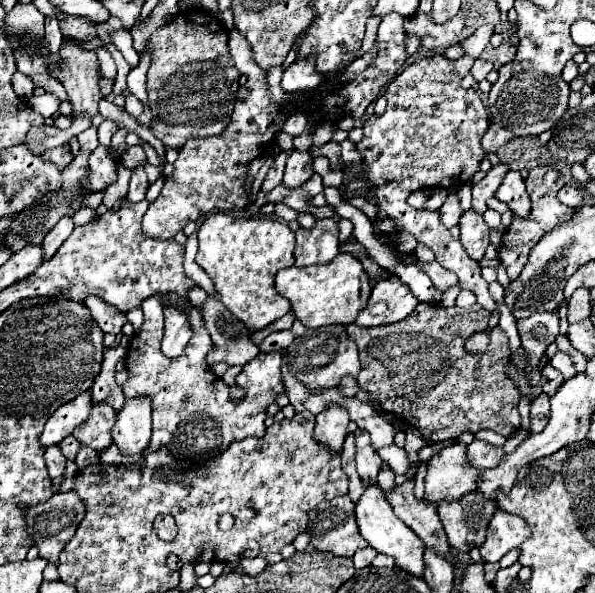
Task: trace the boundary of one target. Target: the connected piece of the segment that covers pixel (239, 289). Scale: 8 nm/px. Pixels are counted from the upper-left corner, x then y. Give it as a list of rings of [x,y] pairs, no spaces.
[[[217,212],[209,214],[199,228],[199,254],[197,264],[209,274],[215,290],[221,294],[223,304],[241,320],[247,328],[261,330],[279,320],[291,310],[287,298],[275,290],[275,274],[281,268],[295,264],[295,234],[291,228],[277,220],[233,218]]]

